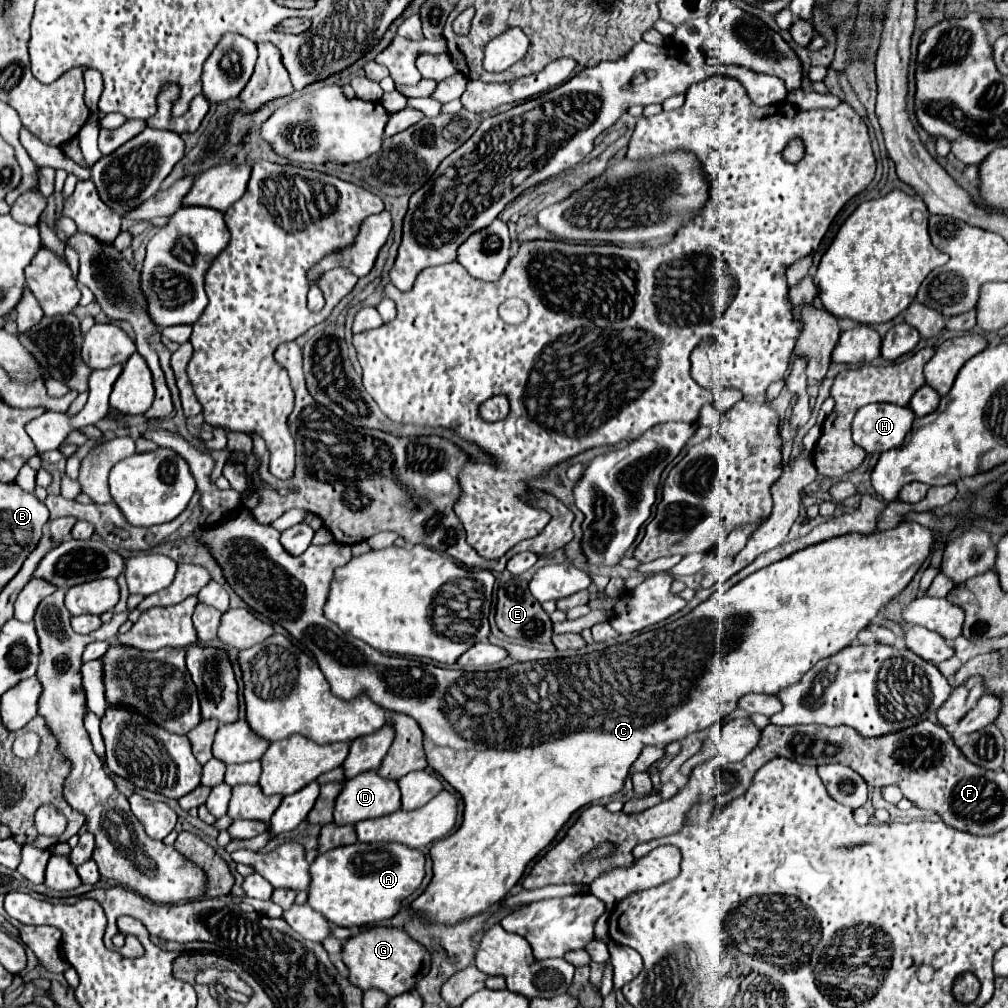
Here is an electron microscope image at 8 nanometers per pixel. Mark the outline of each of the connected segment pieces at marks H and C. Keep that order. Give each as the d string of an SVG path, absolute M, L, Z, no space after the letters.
M867 404L853 418L853 442L869 454L897 448L903 444L913 420L915 414L907 406Z
M245 506L237 512L239 514L235 518L225 520L225 522L213 526L213 528L205 528L203 530L203 540L201 540L203 544L207 544L211 548L213 556L219 562L219 566L223 568L225 578L231 584L231 588L255 612L259 612L261 616L269 618L271 622L277 622L283 628L287 628L291 632L291 636L295 636L303 646L307 646L313 652L321 672L325 674L325 678L331 684L333 694L337 694L339 698L349 700L349 698L355 698L361 692L367 692L367 696L375 704L379 704L381 708L391 710L391 712L401 712L401 714L407 714L407 716L415 718L419 722L423 734L425 734L425 754L427 754L429 766L439 776L443 776L463 796L463 802L465 802L463 824L459 826L457 832L447 836L447 840L439 840L439 842L433 844L433 848L429 852L429 856L433 860L433 880L427 886L427 890L411 904L411 908L415 908L421 916L425 914L427 920L443 922L443 924L455 924L461 918L469 918L473 914L485 912L489 906L501 902L509 894L509 890L519 882L527 864L555 840L557 832L567 824L567 820L579 808L583 808L585 804L591 804L595 800L601 800L601 798L611 798L613 794L617 794L623 788L625 778L629 774L629 768L639 758L639 754L645 746L665 748L669 742L683 740L685 736L689 736L697 730L705 730L705 728L713 726L715 722L721 722L725 716L733 714L737 710L737 702L739 702L741 696L751 694L751 692L777 694L779 690L799 682L803 678L803 674L817 660L827 658L827 656L843 650L845 646L849 646L857 638L857 632L863 630L873 620L873 616L879 612L879 608L889 604L911 582L911 578L917 574L921 564L927 560L927 556L931 552L931 546L933 546L933 532L929 528L925 528L921 524L907 524L907 522L899 524L893 530L873 532L873 534L867 534L867 536L865 534L845 534L845 536L821 542L817 546L809 546L809 548L805 548L797 554L791 554L789 558L783 558L783 560L759 570L759 572L753 572L753 576L747 576L745 580L741 580L739 584L735 584L727 592L723 592L723 594L713 592L711 598L707 598L703 604L699 604L687 616L683 616L675 622L669 622L661 628L641 632L641 634L637 634L635 638L631 638L623 644L613 644L605 650L589 652L589 654L577 654L577 656L571 656L571 658L535 660L535 662L521 662L521 664L517 662L517 664L511 664L511 666L495 670L495 672L463 672L463 670L445 670L445 668L439 668L439 666L433 666L433 664L427 664L427 662L421 662L421 660L409 658L409 656L381 654L381 652L373 650L369 644L353 638L351 634L341 632L335 622L325 618L323 606L325 606L329 590L331 590L329 586L331 586L331 580L333 580L333 572L337 568L345 566L351 560L351 546L339 544L339 542L331 542L331 544L325 544L325 546L313 546L311 544L301 556L289 556L289 552L279 542L281 534L273 526L265 526L265 524L259 524L257 520L253 520L251 512Z

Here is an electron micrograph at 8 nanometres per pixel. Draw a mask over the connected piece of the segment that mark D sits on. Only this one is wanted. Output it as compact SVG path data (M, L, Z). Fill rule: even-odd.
M367 770L349 778L335 800L335 824L355 824L359 820L387 816L401 808L397 782L381 778L377 770Z

